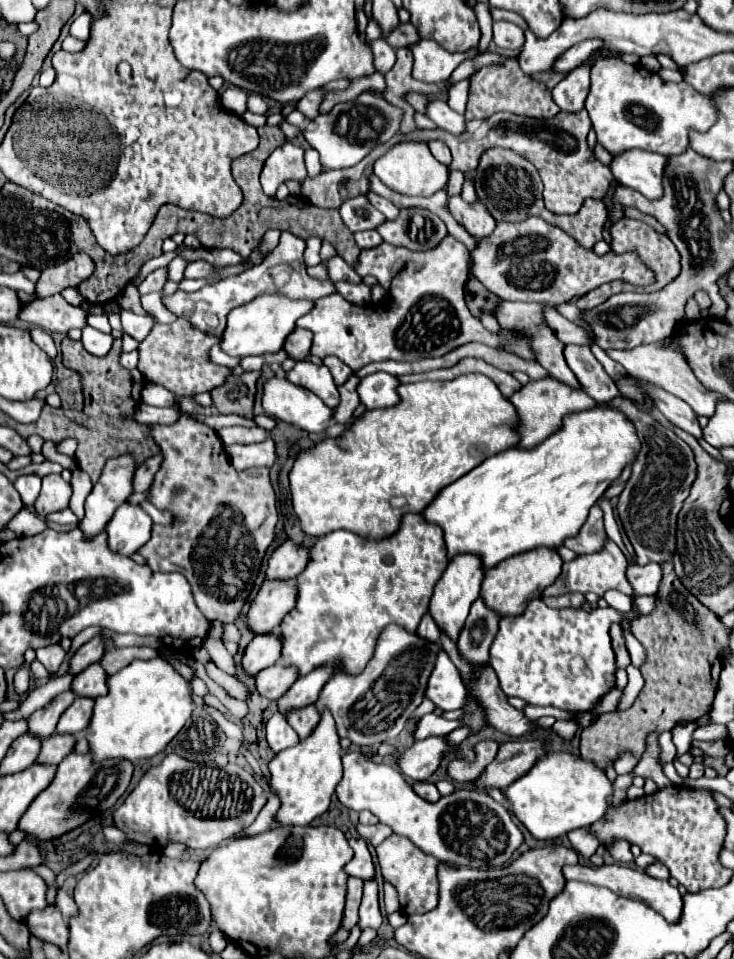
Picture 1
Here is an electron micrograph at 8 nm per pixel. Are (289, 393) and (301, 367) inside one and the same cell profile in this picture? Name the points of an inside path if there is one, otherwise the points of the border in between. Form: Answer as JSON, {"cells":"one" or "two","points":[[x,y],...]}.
{"cells":"two","points":[[286,377],[292,384],[303,386],[306,390],[314,392],[328,408],[333,409]]}

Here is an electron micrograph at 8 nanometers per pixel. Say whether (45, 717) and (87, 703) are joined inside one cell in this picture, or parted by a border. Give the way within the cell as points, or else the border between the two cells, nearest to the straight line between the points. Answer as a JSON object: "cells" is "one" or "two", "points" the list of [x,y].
{"cells":"two","points":[[55,733],[60,716],[66,708],[72,705],[72,702],[77,697]]}

